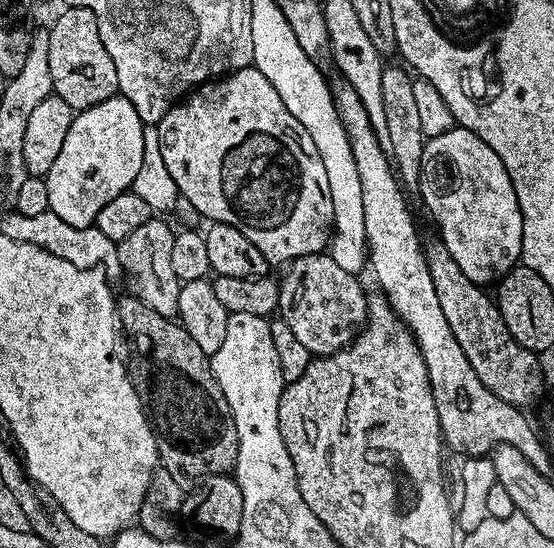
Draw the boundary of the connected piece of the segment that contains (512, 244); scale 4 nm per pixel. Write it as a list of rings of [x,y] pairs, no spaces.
[[[455,126],[437,137],[425,139],[422,150],[422,172],[420,174],[420,191],[418,199],[424,203],[432,220],[440,224],[438,239],[450,250],[454,262],[470,278],[470,282],[481,286],[499,281],[510,269],[516,267],[522,250],[522,210],[518,206],[518,194],[514,194],[514,186],[510,182],[510,174],[506,174],[506,166],[502,166],[502,158],[463,126]]]

